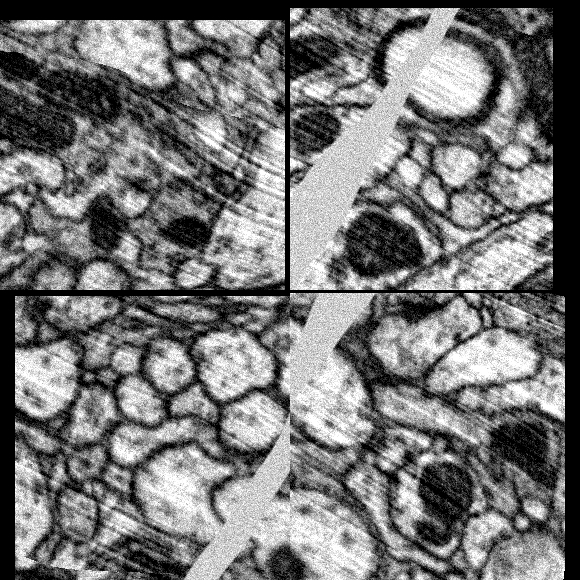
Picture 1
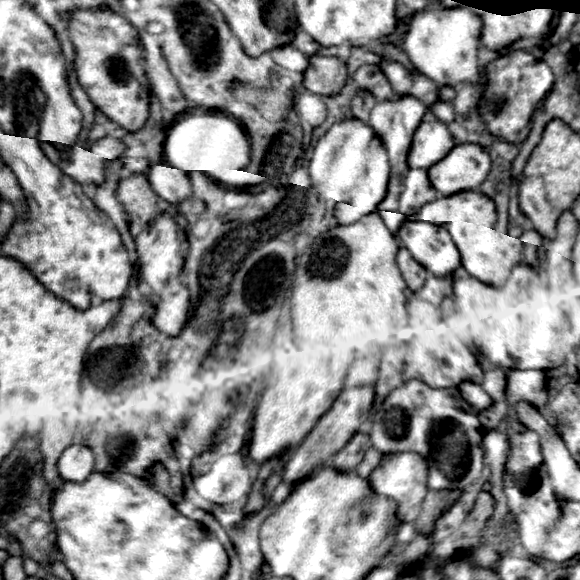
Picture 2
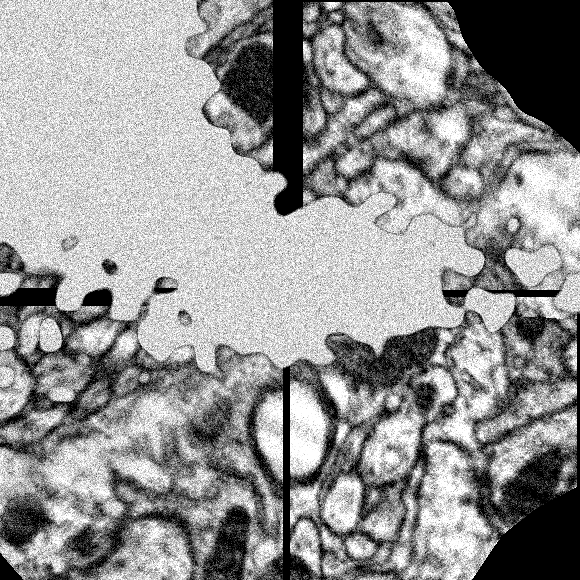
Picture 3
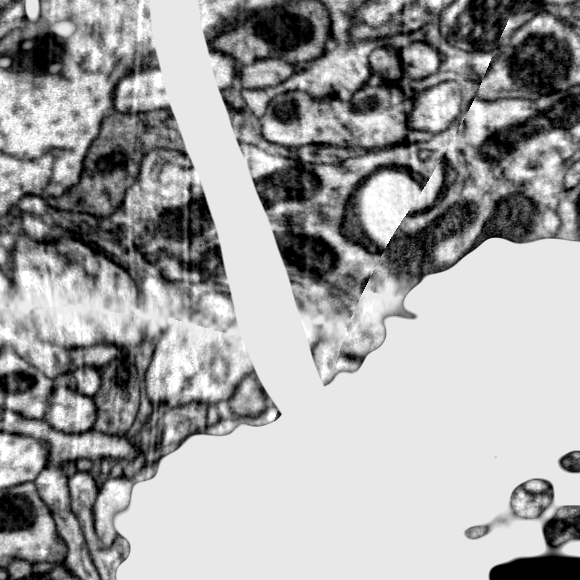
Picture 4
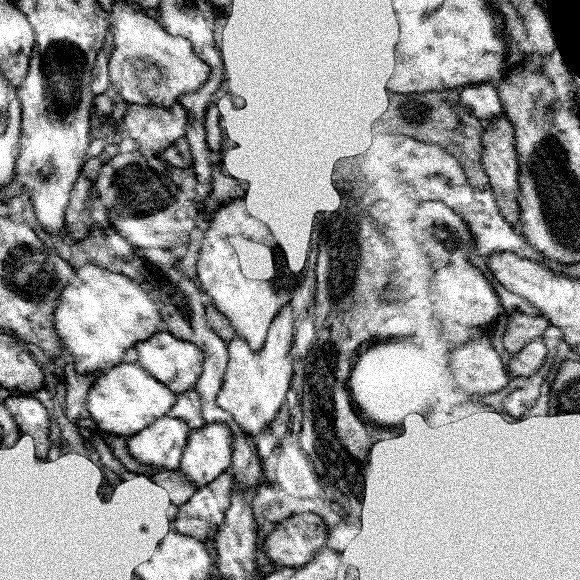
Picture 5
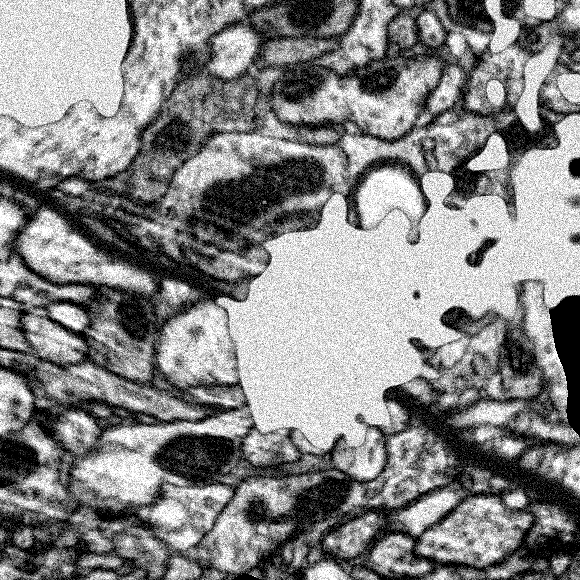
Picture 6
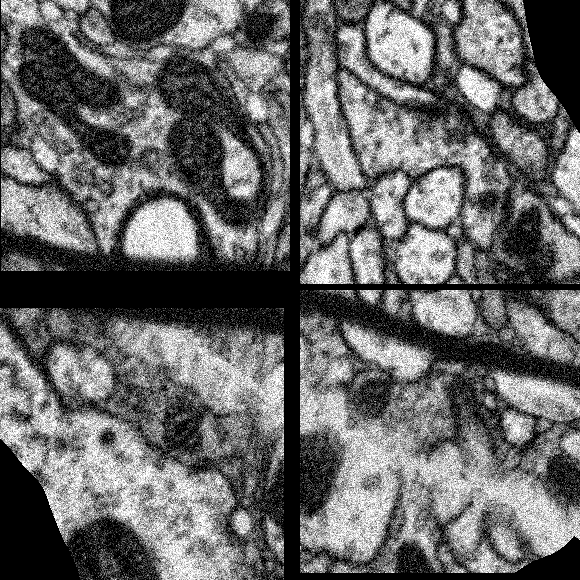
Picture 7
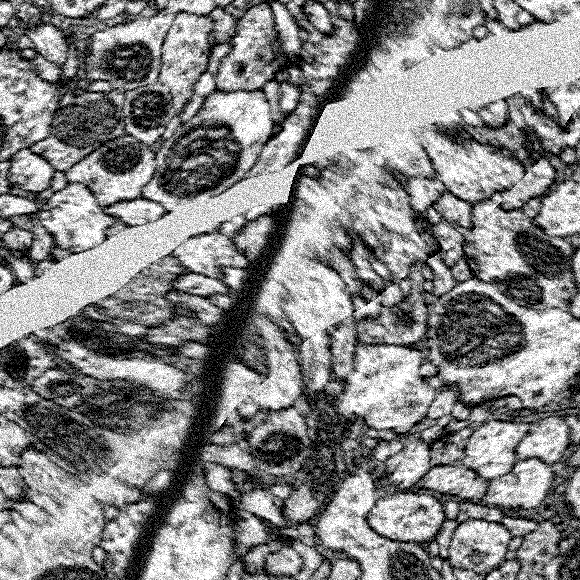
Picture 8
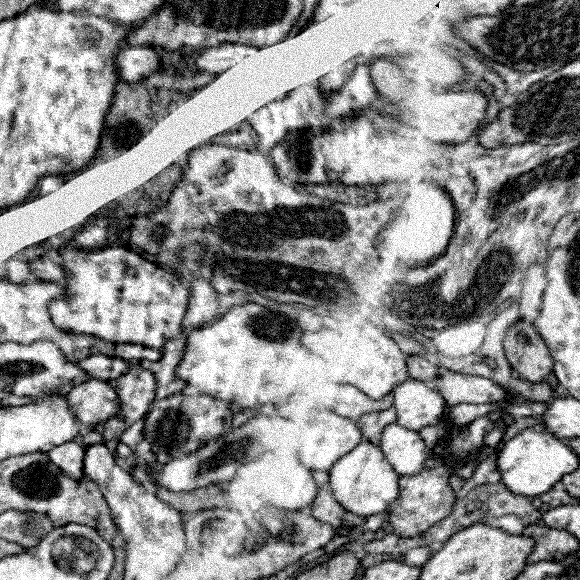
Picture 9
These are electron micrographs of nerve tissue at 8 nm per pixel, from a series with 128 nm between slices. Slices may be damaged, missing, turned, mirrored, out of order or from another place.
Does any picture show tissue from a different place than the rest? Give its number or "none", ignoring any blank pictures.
8

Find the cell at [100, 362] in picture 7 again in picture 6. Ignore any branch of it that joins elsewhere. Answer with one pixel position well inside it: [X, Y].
[231, 52]

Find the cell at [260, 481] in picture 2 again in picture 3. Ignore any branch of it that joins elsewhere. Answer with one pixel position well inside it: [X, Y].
[459, 182]

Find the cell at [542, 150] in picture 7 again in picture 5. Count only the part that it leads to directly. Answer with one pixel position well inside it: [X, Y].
[1, 358]

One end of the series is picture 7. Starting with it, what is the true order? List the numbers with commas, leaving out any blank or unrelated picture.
7, 6, 4, 9, 5, 3, 1, 2

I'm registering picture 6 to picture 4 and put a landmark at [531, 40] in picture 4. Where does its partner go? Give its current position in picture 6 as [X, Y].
[491, 65]

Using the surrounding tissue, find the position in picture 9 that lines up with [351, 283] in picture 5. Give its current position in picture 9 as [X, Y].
[325, 276]

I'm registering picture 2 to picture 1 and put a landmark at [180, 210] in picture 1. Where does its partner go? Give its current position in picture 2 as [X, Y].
[148, 434]

